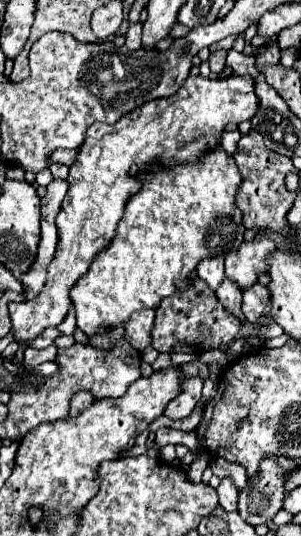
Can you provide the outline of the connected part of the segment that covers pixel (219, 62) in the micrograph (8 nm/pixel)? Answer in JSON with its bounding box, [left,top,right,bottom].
[209,49,227,73]

